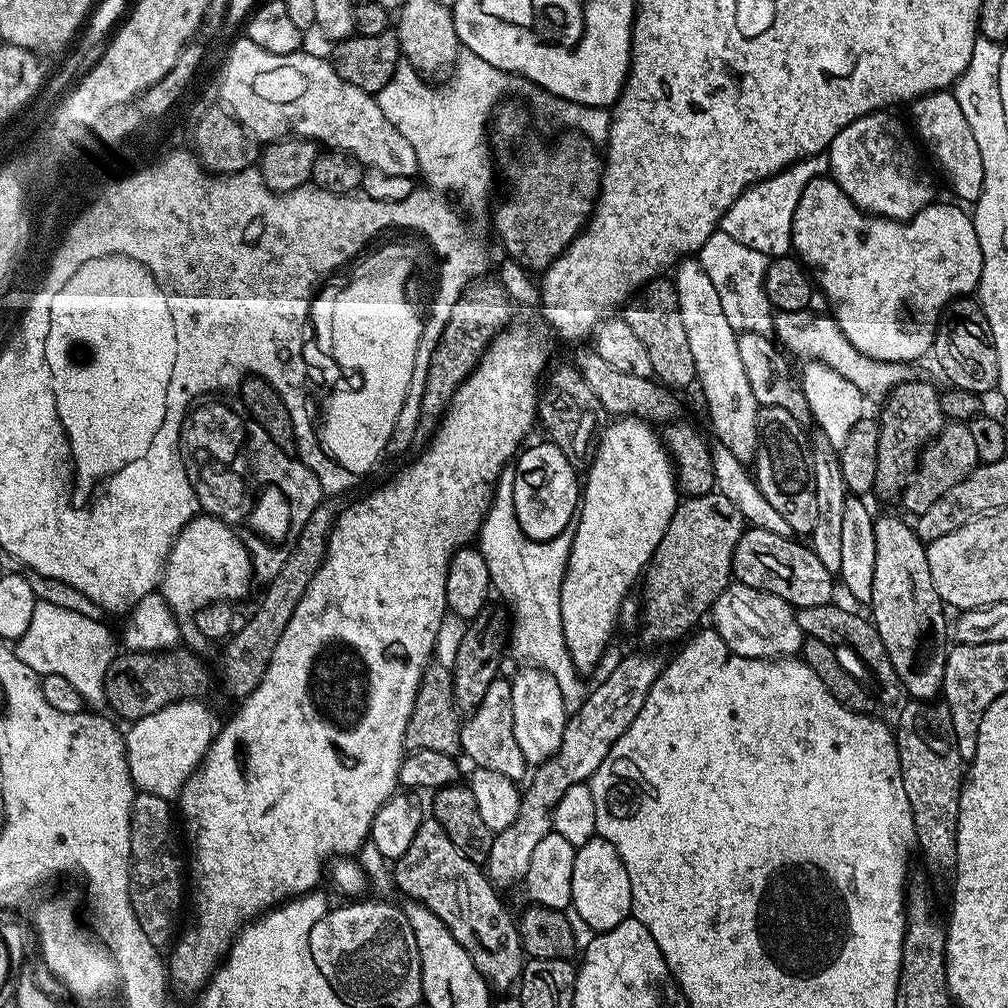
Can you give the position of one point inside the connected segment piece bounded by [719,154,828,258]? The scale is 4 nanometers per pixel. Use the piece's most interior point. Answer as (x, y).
(762, 217)

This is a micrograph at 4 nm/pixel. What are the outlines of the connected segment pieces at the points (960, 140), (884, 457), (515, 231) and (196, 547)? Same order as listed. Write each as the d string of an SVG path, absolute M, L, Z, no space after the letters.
M945 90L943 92L931 92L925 96L918 97L911 101L912 124L916 127L915 135L920 135L919 143L928 147L930 155L936 159L938 167L944 171L944 176L948 179L948 184L952 187L952 192L957 196L955 199L968 200L974 202L982 194L982 153L978 150L974 133L970 130L970 125L966 122L966 117L962 115L962 106L958 106L958 98L955 91Z
M922 378L906 381L892 389L880 409L878 470L874 478L874 492L884 500L892 500L903 493L904 485L916 471L918 454L939 434L946 421L940 405L940 392Z
M504 102L497 107L494 119L490 124L490 152L494 157L497 169L504 171L504 180L508 183L508 193L504 201L496 208L492 220L496 223L496 232L500 235L503 251L512 257L521 268L527 270L543 270L549 268L574 242L578 233L584 231L592 212L596 208L596 200L600 196L600 174L602 156L597 145L575 130L565 131L549 148L536 144L532 137L532 128L528 125L527 107L519 108L516 104Z
M198 514L176 535L158 590L176 617L192 618L202 606L223 600L237 602L251 590L252 584L252 559L240 540L239 531L216 516Z

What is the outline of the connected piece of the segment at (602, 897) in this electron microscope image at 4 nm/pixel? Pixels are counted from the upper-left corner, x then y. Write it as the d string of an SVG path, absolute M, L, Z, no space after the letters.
M593 836L589 842L576 849L574 871L571 875L571 907L578 910L595 933L602 933L618 926L632 911L630 878L618 852L601 836Z

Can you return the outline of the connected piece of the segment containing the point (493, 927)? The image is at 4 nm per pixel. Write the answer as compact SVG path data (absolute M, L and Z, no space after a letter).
M424 818L418 826L417 833L414 834L414 840L407 847L406 852L394 862L394 884L398 889L401 888L407 899L417 900L419 904L425 904L432 913L454 934L454 938L470 954L478 974L488 983L489 989L502 992L504 994L508 987L515 985L520 979L521 972L524 971L526 957L524 947L520 941L520 929L514 916L508 913L506 905L500 901L501 893L487 877L485 869L481 865L475 864L450 838L446 838L446 830L437 820Z

